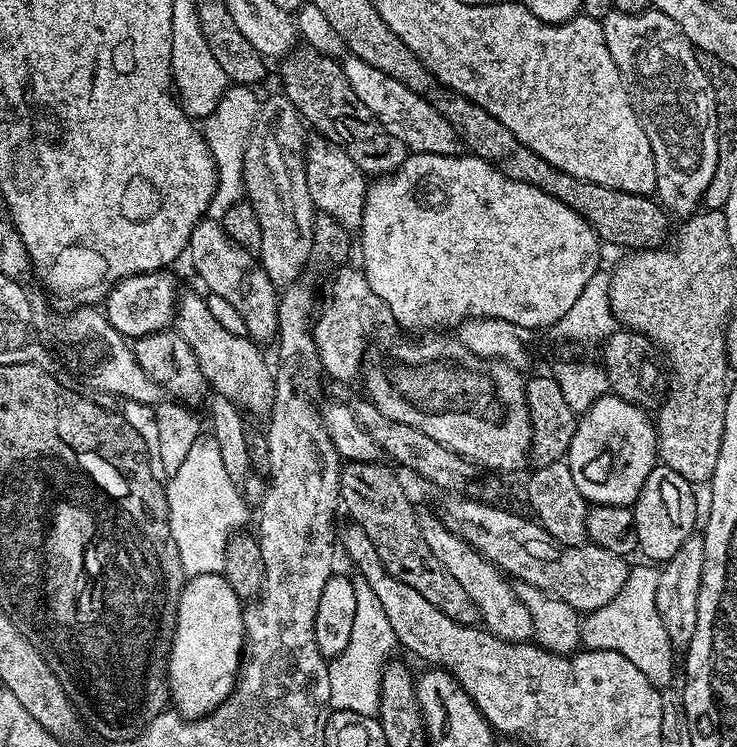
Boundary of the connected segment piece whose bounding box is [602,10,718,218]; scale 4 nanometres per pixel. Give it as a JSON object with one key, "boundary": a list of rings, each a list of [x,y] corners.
{"boundary":[[[613,10],[602,23],[606,46],[610,46],[610,58],[614,58],[614,66],[618,66],[622,74],[632,109],[636,111],[642,130],[646,130],[646,138],[650,138],[650,150],[654,150],[655,195],[669,213],[677,212],[680,218],[689,217],[701,207],[706,186],[710,186],[718,162],[716,99],[700,65],[699,55],[677,24],[655,10],[642,14],[622,14]]]}

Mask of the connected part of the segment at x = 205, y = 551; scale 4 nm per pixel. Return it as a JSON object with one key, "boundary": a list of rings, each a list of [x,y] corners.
{"boundary":[[[184,476],[184,484],[188,488],[166,488],[166,491],[170,534],[174,534],[174,546],[178,546],[185,577],[223,573],[226,542],[234,530],[245,527],[248,504],[240,497],[237,481],[224,488],[224,484],[208,480],[208,476]]]}

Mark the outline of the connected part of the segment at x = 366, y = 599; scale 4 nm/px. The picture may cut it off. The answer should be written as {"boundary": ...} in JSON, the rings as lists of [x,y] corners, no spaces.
{"boundary":[[[359,578],[352,580],[356,609],[350,630],[350,642],[346,642],[344,652],[331,657],[328,665],[330,674],[330,705],[337,712],[353,712],[363,716],[376,716],[380,711],[380,671],[397,651],[398,645],[390,621],[382,611],[378,594]]]}

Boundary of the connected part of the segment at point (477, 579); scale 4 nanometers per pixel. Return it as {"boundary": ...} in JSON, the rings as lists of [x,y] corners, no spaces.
{"boundary":[[[421,511],[416,521],[422,530],[422,538],[426,538],[426,546],[430,546],[430,554],[450,570],[450,574],[466,590],[470,602],[474,602],[479,623],[498,639],[511,642],[528,642],[533,639],[532,619],[530,612],[518,595],[517,589],[501,574],[495,564],[489,562],[481,552],[476,552],[458,533],[443,519],[435,520],[428,512]]]}

